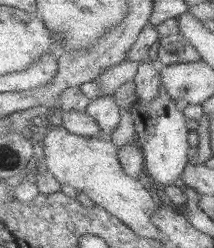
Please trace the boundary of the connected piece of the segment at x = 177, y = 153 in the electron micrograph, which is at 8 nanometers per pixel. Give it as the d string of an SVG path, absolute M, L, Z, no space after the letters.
M161 84L159 94L153 98L151 104L141 102L139 94L135 92L135 102L131 108L133 126L135 126L135 142L143 149L146 164L146 177L152 179L153 185L173 185L177 178L185 172L189 164L189 128L187 116L183 110L175 106L175 99L169 94L167 87Z

